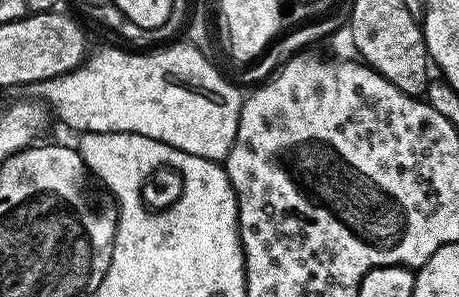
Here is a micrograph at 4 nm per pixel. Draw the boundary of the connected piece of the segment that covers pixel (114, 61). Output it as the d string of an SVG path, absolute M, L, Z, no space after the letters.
M190 42L182 43L171 45L168 43L166 46L147 51L128 50L126 47L99 48L96 52L94 49L72 72L32 84L29 92L54 115L56 112L75 131L75 134L85 132L145 134L145 138L157 138L157 142L165 142L165 146L185 150L185 154L197 154L197 158L226 161L229 150L237 138L237 122L241 114L244 93L238 92L203 57L206 56L204 49L195 48Z

